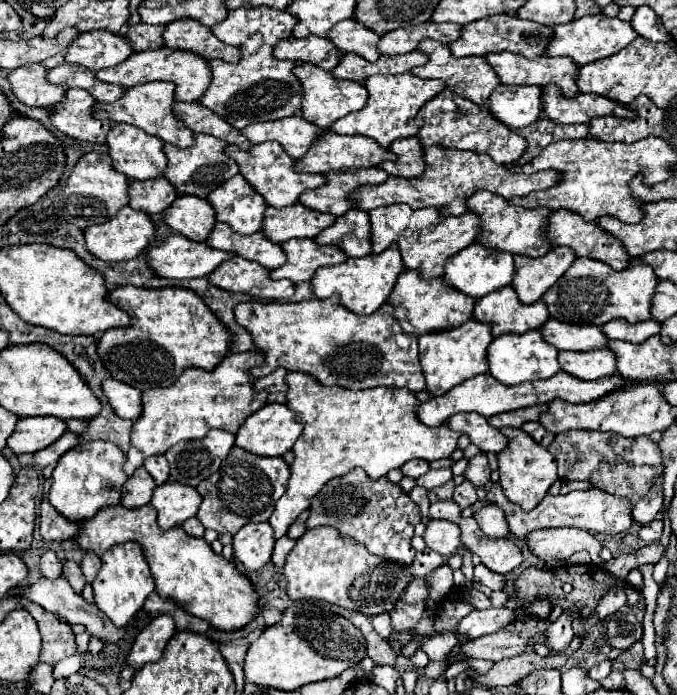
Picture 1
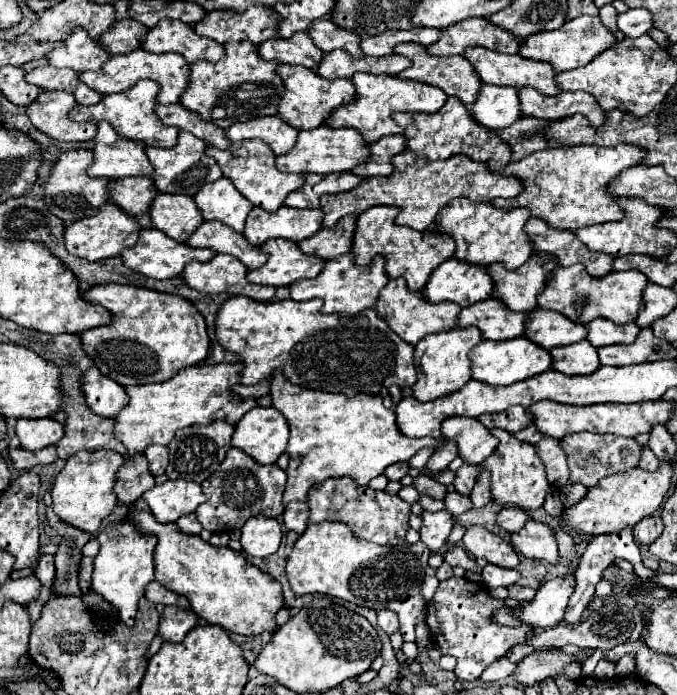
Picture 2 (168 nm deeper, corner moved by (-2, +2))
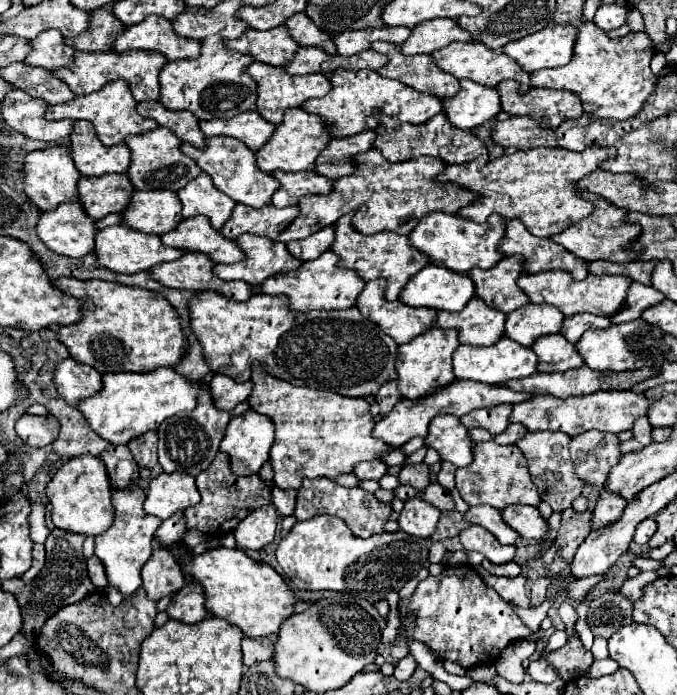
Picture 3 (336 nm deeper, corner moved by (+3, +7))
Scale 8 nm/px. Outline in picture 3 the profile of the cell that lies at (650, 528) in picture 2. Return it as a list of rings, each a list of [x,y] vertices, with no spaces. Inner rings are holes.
[[[647,517],[647,519],[643,519],[639,525],[637,525],[637,529],[635,529],[635,537],[633,537],[633,541],[635,543],[647,543],[651,537],[653,537],[653,533],[657,531],[657,523],[655,523],[655,519],[651,519],[651,517]]]

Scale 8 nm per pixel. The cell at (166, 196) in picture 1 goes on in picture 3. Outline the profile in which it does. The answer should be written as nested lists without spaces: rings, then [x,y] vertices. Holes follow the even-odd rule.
[[[101,175],[97,179],[83,177],[79,181],[81,205],[93,219],[101,219],[107,213],[121,213],[127,209],[135,191],[137,189],[127,175]]]

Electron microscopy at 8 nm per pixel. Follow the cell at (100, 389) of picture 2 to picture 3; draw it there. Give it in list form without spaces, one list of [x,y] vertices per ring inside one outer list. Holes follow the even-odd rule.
[[[65,359],[55,369],[55,387],[69,405],[77,407],[83,399],[99,393],[103,381],[101,373],[93,367],[77,363],[75,359]]]

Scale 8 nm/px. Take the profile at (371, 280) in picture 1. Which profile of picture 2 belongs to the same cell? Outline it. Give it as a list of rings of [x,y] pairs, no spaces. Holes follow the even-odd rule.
[[[344,254],[336,256],[332,260],[326,260],[322,272],[316,278],[310,280],[298,280],[290,284],[290,298],[292,300],[310,300],[310,298],[320,298],[322,304],[322,314],[344,314],[344,316],[354,316],[366,308],[374,306],[374,300],[378,298],[378,292],[386,286],[388,276],[384,272],[382,260],[374,260],[374,264],[358,268],[352,260],[354,256]]]

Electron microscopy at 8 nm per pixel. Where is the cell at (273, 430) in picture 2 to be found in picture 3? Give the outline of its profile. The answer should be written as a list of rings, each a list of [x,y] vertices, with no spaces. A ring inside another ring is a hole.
[[[253,409],[229,421],[221,451],[229,453],[235,475],[259,473],[263,463],[269,459],[269,451],[275,439],[273,421]]]

